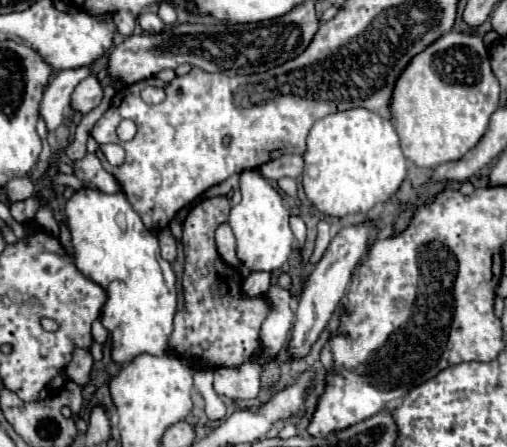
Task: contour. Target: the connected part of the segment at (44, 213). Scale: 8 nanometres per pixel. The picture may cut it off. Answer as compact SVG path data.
M42 205L38 209L35 220L42 228L59 238L59 224L55 220L52 210L50 210L47 206L48 205Z

